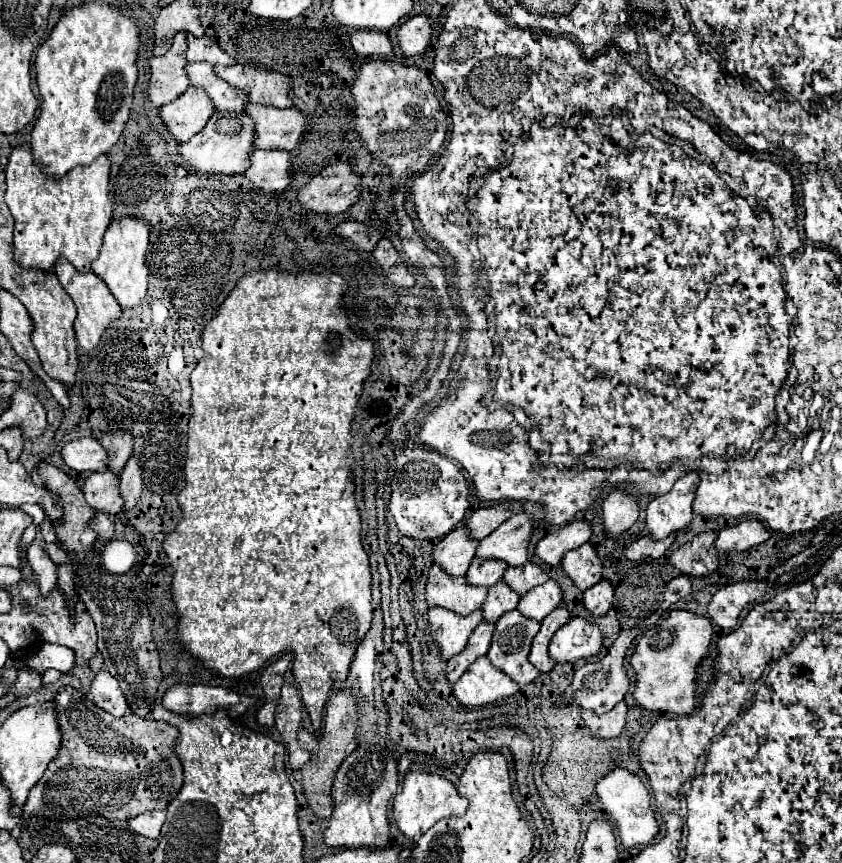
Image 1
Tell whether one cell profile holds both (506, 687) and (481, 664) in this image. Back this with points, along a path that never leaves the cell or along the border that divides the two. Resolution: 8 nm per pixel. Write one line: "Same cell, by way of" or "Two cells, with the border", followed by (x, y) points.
Same cell, by way of (495, 681)

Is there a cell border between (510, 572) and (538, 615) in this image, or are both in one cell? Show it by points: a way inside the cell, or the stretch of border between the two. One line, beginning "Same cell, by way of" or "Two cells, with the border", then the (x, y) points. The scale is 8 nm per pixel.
Two cells, with the border (520, 598), (523, 597), (525, 593), (528, 593), (531, 589), (533, 589), (533, 587), (538, 587), (539, 585), (545, 584), (550, 579)

